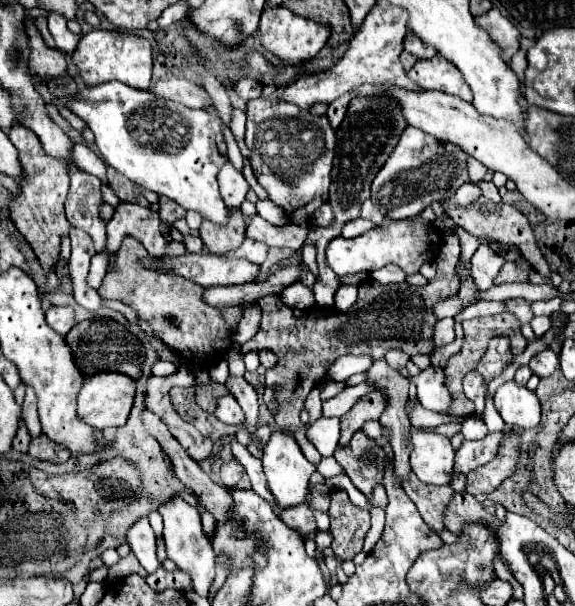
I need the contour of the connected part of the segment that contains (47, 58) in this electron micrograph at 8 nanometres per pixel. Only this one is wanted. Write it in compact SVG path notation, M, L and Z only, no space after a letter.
M27 19L27 31L31 39L31 63L29 63L31 73L37 73L41 79L63 75L67 71L65 57L57 49L51 49L43 43L43 37L39 35L31 19Z

